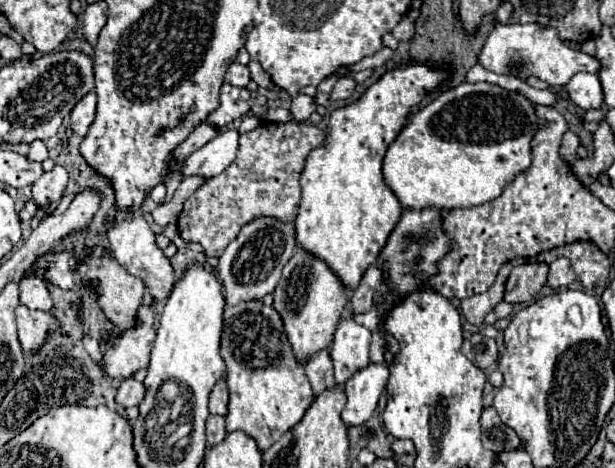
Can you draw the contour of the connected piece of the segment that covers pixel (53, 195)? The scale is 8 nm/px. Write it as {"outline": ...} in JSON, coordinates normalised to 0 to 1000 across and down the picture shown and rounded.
{"outline":[[[89,355],[83,368],[70,368],[70,376],[54,393],[54,427],[67,440],[86,440],[99,427],[102,406],[109,397],[109,363],[102,355]]]}

